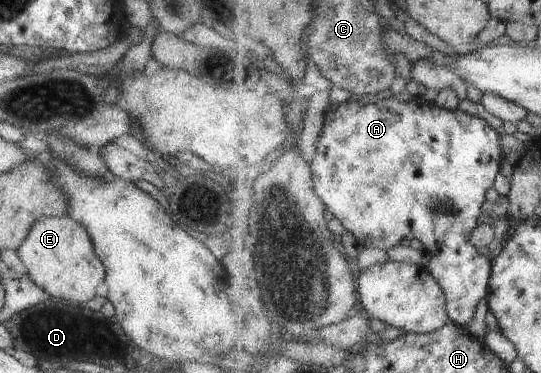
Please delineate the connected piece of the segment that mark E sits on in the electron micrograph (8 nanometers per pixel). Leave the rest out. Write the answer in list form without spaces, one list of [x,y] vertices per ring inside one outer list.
[[[68,215],[38,217],[16,252],[29,279],[47,295],[63,301],[83,303],[95,295],[95,287],[104,281],[104,267],[94,254],[88,233]]]

